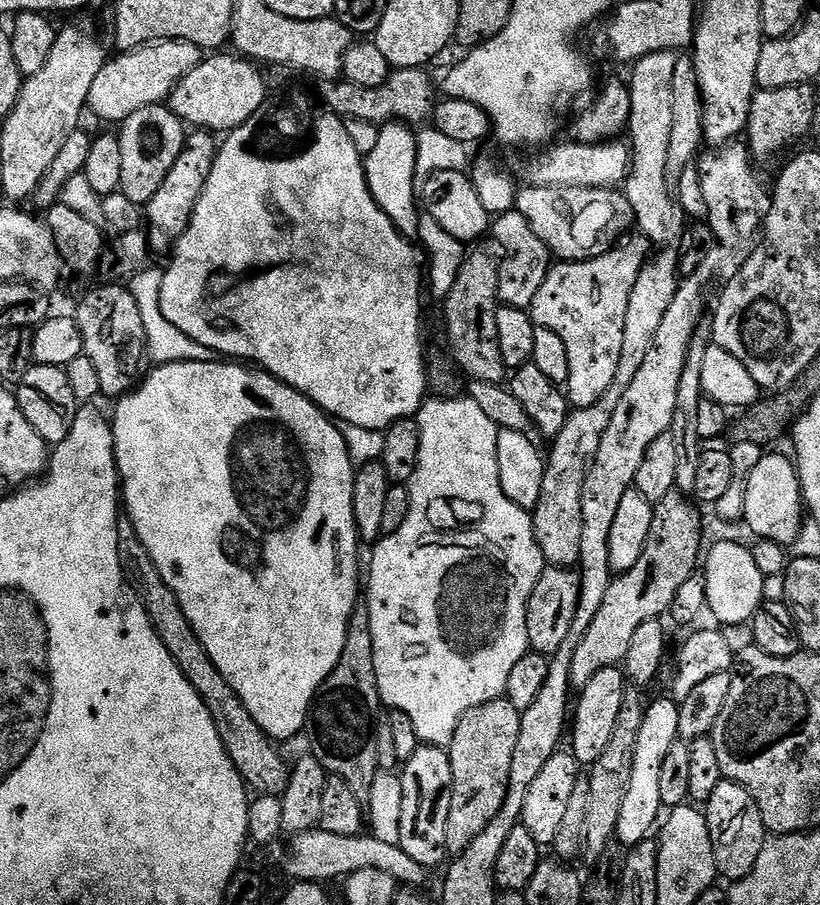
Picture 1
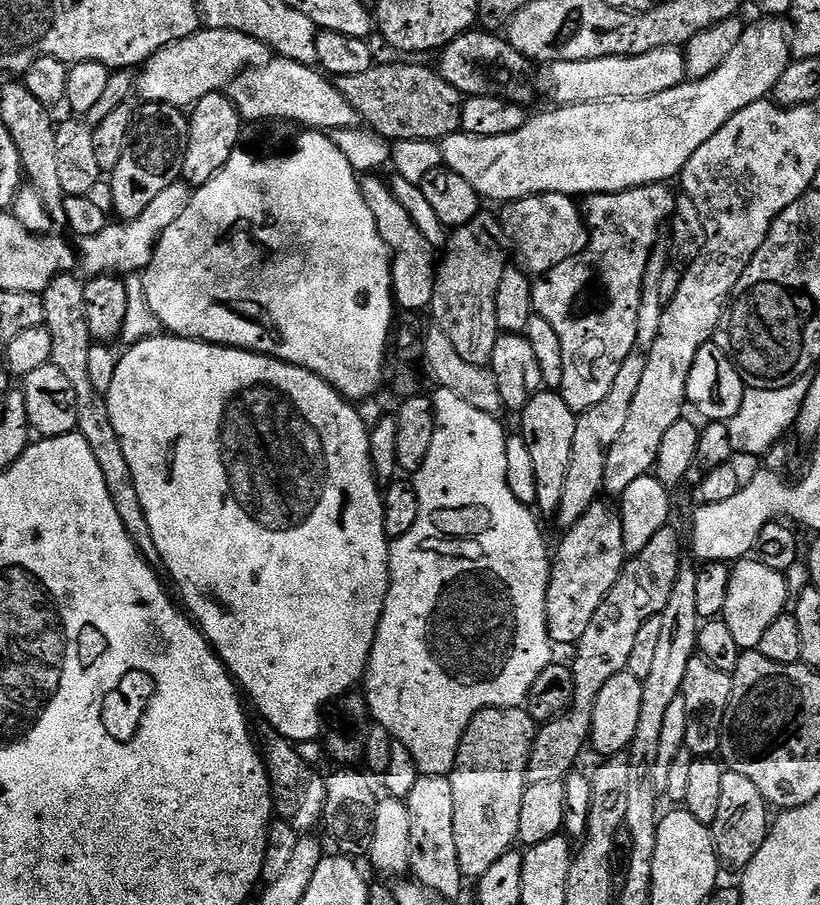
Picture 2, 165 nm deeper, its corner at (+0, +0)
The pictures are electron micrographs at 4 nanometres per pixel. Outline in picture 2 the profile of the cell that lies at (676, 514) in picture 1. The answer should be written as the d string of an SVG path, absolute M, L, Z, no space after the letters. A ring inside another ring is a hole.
M669 526L658 530L658 534L650 538L646 550L635 553L625 563L618 582L614 582L614 590L606 594L586 634L582 634L579 644L575 645L576 657L570 660L573 674L572 703L559 716L537 727L534 746L530 750L528 784L564 780L577 767L575 764L579 762L584 747L589 747L594 702L598 702L598 693L602 686L606 686L606 682L610 682L610 678L614 678L614 674L627 669L634 638L638 630L642 630L642 622L660 615L670 599L682 557L680 536L674 528Z

